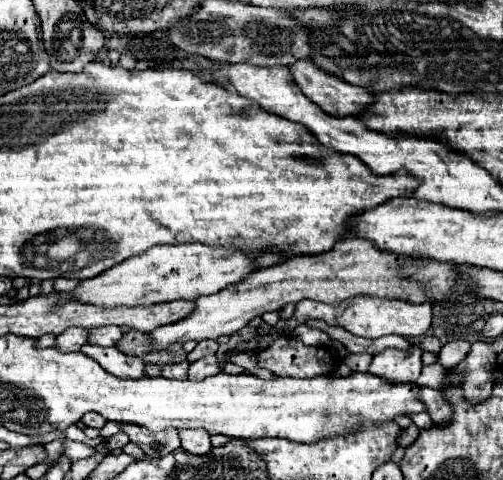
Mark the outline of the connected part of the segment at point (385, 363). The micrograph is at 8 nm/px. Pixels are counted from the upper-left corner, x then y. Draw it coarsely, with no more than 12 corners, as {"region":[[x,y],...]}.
{"region":[[386,348],[376,354],[370,374],[388,382],[416,382],[422,350]]}

